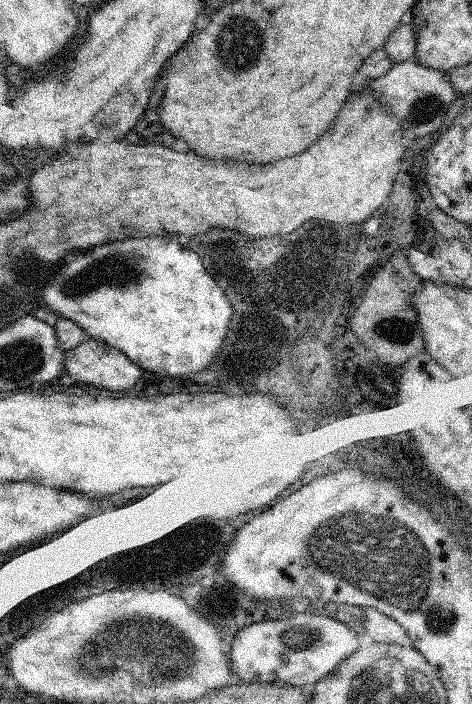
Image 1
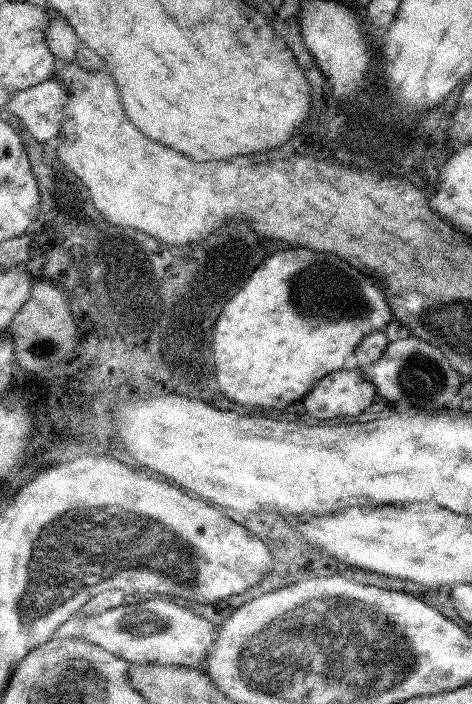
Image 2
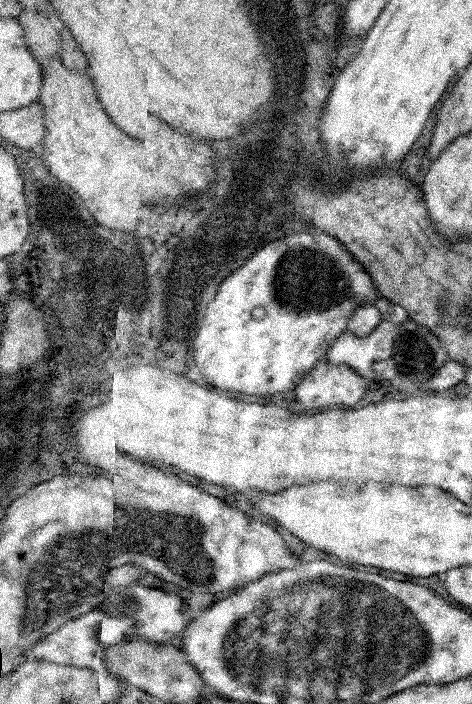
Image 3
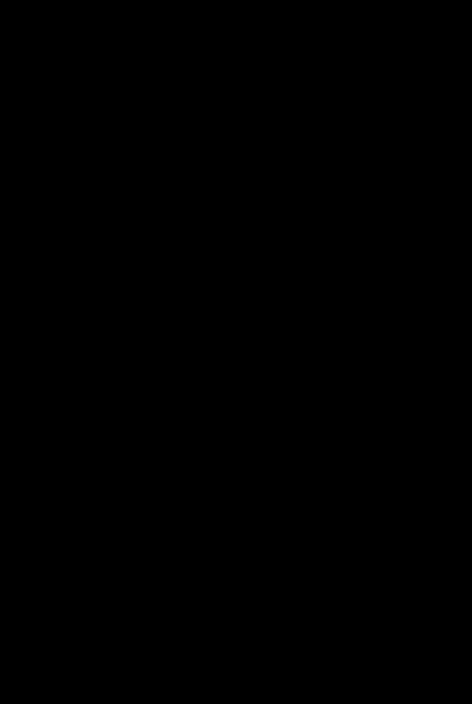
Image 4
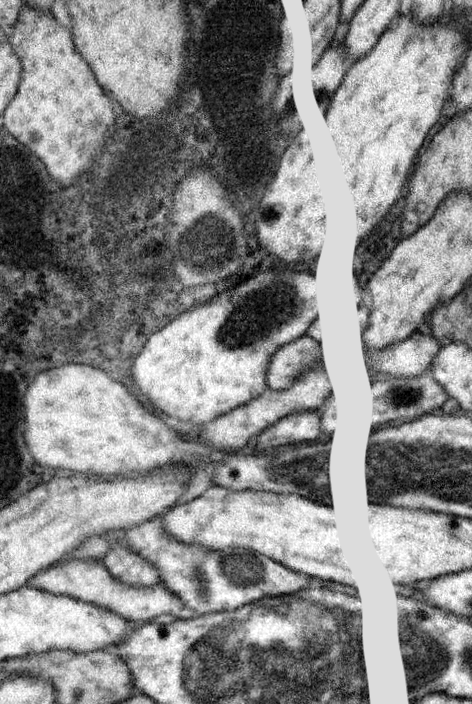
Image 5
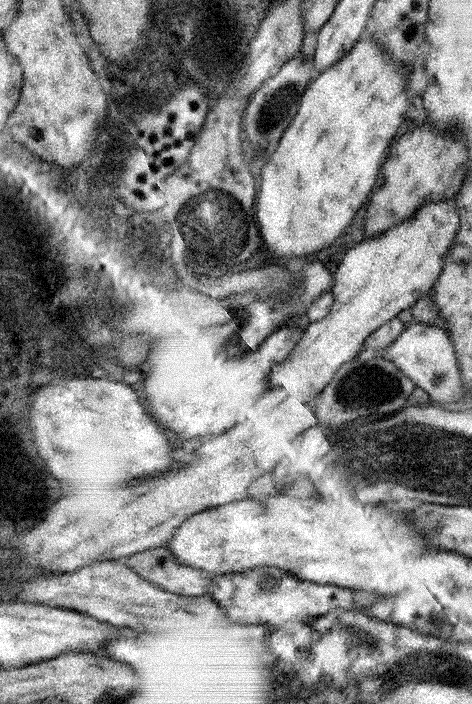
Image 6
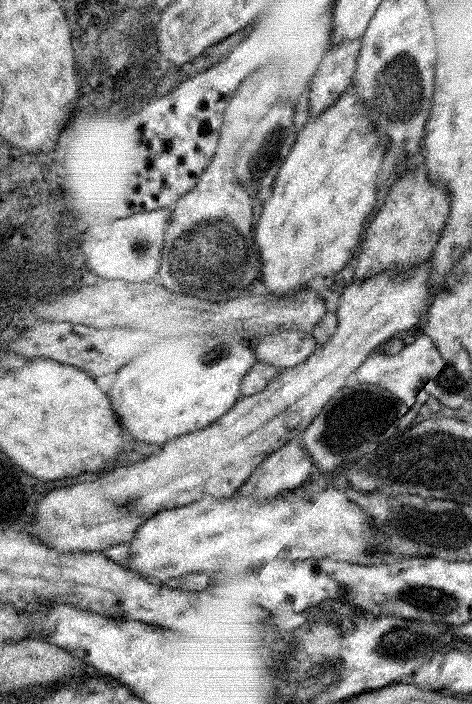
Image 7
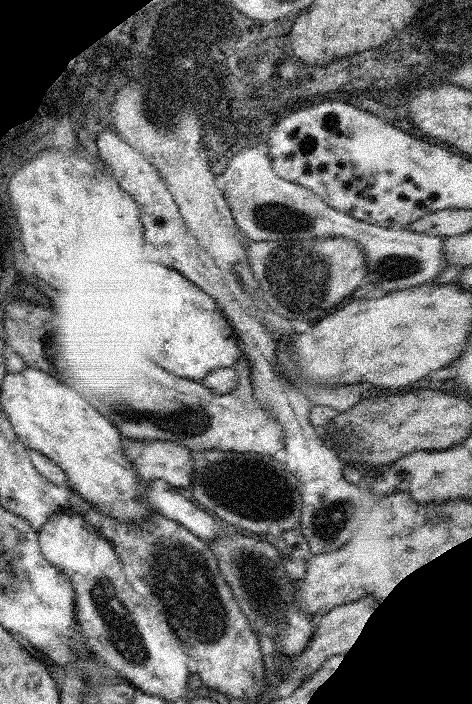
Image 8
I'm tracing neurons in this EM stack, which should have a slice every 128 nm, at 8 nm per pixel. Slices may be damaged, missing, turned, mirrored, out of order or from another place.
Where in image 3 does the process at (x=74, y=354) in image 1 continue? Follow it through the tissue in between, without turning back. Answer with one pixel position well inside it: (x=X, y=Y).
(x=330, y=386)

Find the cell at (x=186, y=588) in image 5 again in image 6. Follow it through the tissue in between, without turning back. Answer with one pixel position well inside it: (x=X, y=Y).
(x=265, y=595)

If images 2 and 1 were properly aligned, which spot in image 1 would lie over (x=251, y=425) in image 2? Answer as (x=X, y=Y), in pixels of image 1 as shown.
(x=198, y=399)

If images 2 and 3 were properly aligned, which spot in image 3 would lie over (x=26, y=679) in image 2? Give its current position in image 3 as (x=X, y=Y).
(x=25, y=694)

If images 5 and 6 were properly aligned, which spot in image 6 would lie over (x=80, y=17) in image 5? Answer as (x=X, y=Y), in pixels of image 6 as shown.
(x=76, y=2)

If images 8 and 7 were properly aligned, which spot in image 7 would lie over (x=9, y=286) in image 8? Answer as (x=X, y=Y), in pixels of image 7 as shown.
(x=39, y=505)

